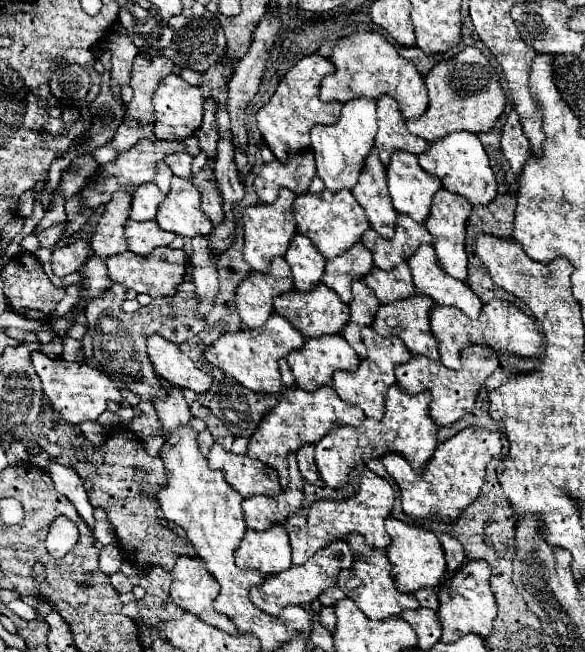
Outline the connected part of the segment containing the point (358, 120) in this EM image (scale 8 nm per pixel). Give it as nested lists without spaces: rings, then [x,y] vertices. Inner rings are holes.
[[[367,99],[349,101],[347,105],[343,105],[341,117],[335,125],[315,125],[311,129],[311,151],[317,161],[317,175],[325,183],[325,189],[329,189],[331,193],[339,193],[341,189],[351,191],[355,187],[365,159],[375,145],[375,133],[375,103]]]

